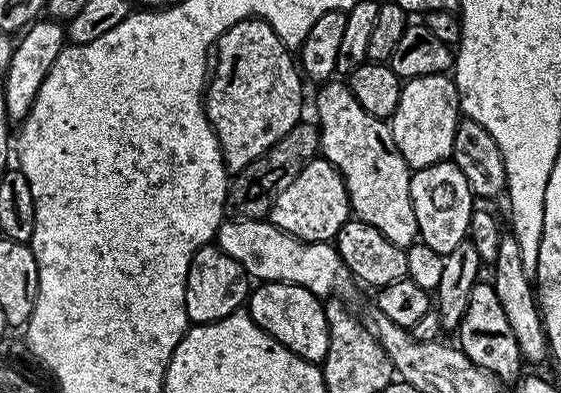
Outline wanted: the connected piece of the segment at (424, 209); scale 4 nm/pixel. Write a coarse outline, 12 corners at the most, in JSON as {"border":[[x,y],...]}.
{"border":[[450,159],[412,173],[419,240],[447,254],[474,198]]}

